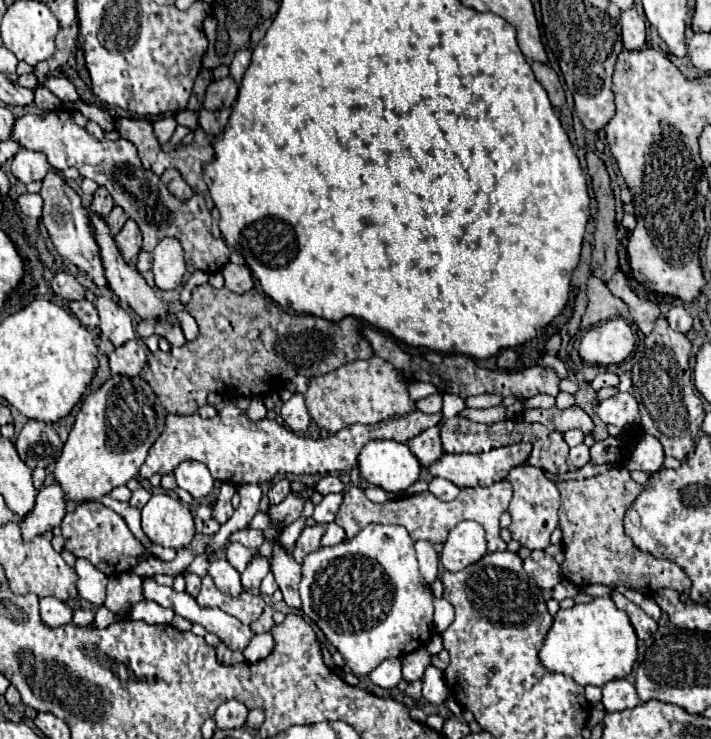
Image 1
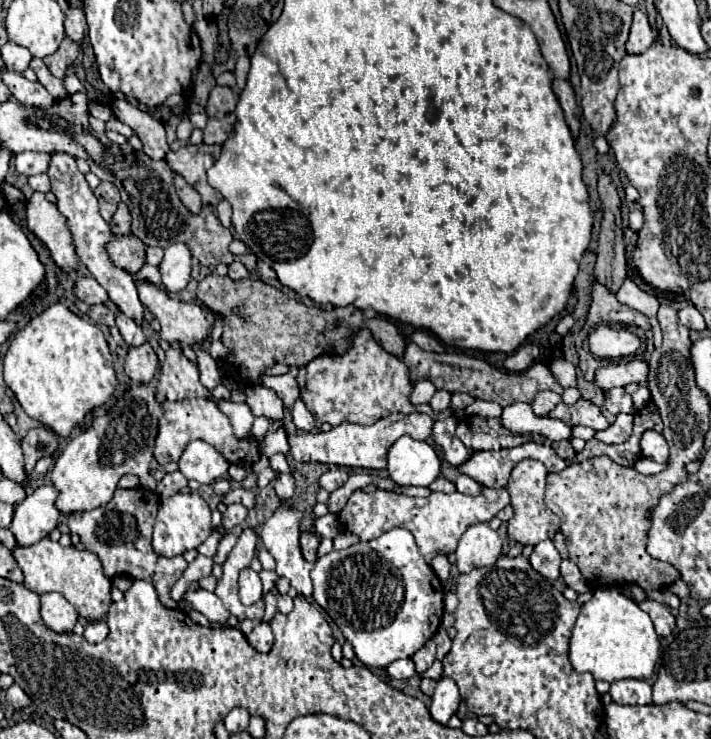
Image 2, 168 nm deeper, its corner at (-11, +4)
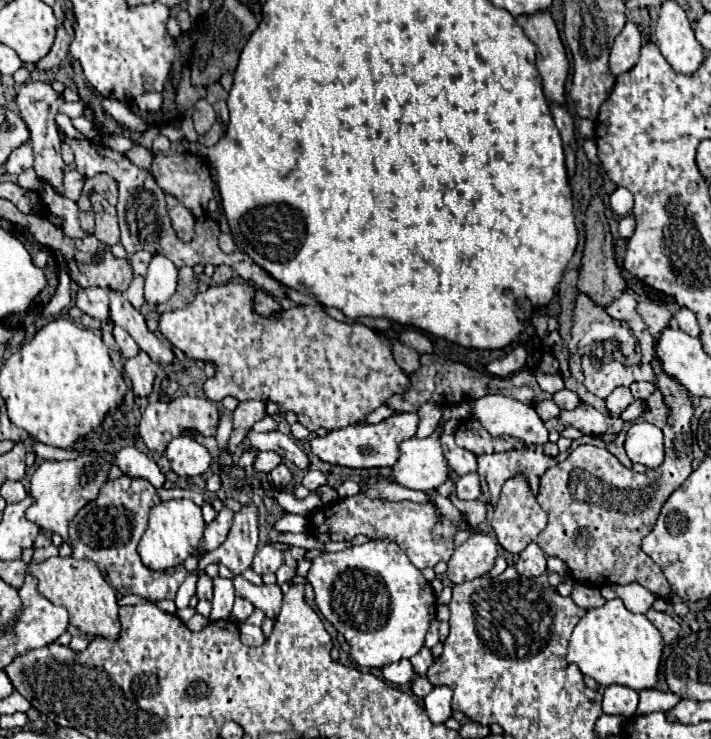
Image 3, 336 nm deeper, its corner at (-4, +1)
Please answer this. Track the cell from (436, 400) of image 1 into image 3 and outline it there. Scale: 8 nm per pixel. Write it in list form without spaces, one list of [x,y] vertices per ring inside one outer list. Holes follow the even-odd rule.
[[[426,403],[418,409],[418,415],[420,415],[420,423],[418,423],[418,433],[416,437],[418,439],[424,439],[428,437],[430,433],[436,431],[436,427],[440,425],[440,419],[442,419],[442,407],[436,405],[436,403]]]

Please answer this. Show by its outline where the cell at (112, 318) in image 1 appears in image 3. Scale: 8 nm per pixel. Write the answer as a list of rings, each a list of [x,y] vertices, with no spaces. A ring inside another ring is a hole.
[[[114,327],[114,339],[116,339],[116,343],[118,343],[120,353],[122,353],[124,359],[130,359],[130,357],[136,357],[136,355],[138,355],[140,347],[138,347],[136,341],[128,335],[128,331],[124,331],[122,327]]]

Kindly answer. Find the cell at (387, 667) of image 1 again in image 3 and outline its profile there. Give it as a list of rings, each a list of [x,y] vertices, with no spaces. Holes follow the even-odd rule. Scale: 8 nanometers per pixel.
[[[400,659],[396,663],[390,663],[382,669],[384,673],[384,679],[394,683],[394,685],[404,685],[404,683],[410,683],[414,679],[414,669],[410,665],[408,659]]]

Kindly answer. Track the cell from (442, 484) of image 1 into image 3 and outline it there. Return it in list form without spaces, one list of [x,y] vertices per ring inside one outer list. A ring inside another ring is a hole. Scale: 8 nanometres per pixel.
[[[468,473],[468,475],[460,477],[456,481],[456,493],[460,499],[478,499],[482,495],[478,473]]]

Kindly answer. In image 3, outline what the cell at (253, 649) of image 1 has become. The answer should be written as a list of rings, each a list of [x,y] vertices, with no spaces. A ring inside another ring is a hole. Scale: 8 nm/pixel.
[[[242,623],[240,625],[240,637],[242,637],[242,643],[244,645],[262,645],[264,643],[264,635],[262,635],[262,629],[256,627],[256,625],[250,625],[250,623]]]

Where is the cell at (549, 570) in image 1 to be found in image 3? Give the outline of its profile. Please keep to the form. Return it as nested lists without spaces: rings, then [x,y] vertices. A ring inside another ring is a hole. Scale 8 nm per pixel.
[[[530,543],[518,557],[518,563],[514,565],[518,575],[522,577],[540,577],[546,573],[546,555],[536,543]]]

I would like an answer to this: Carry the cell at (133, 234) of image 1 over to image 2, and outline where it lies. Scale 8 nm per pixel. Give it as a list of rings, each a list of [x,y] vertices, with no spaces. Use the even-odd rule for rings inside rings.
[[[133,234],[115,236],[109,242],[109,258],[115,266],[127,270],[129,274],[137,274],[145,264],[145,244]]]

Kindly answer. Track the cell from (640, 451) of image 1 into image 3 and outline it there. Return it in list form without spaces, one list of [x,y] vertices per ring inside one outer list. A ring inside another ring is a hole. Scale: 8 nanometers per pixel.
[[[634,423],[626,435],[626,453],[632,463],[642,463],[656,469],[664,461],[662,431],[652,423]]]

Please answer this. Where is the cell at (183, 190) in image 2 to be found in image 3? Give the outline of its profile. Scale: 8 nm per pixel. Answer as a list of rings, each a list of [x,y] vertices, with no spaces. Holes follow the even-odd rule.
[[[166,195],[166,205],[168,205],[168,215],[172,221],[172,227],[176,231],[176,237],[182,241],[190,241],[194,235],[194,217],[192,213],[172,195]]]

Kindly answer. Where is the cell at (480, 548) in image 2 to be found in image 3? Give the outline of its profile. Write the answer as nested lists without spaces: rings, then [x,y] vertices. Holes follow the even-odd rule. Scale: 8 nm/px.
[[[470,535],[460,547],[454,549],[448,561],[448,579],[452,583],[472,581],[486,575],[496,561],[498,541],[494,535]]]

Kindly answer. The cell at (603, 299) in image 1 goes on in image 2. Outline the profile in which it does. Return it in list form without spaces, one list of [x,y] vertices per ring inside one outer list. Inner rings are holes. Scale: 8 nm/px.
[[[595,282],[593,302],[587,314],[587,324],[601,324],[601,322],[615,322],[615,320],[623,320],[623,324],[641,326],[641,328],[649,324],[641,312],[627,308],[625,304],[619,304],[615,294],[607,286]]]

